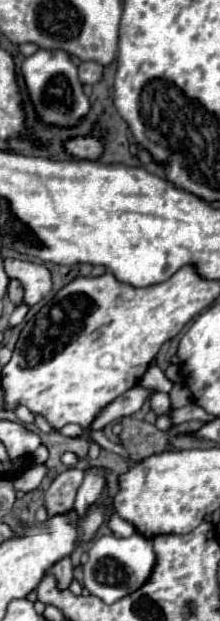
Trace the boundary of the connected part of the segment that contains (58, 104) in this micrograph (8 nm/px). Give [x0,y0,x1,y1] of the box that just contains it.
[21,49,91,127]

